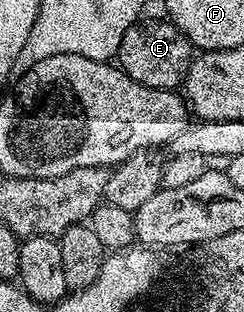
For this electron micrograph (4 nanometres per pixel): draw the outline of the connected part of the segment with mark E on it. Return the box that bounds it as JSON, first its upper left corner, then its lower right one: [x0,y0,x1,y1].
[118,18,194,90]

